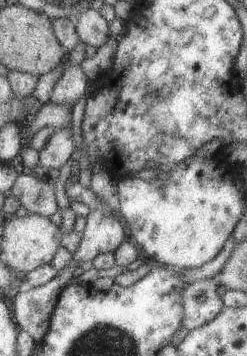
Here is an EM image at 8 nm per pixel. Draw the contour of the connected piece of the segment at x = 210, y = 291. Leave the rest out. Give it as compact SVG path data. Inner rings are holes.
M212 278L199 279L187 284L181 290L181 327L193 330L213 320L221 308L224 307L221 298L217 295L217 281Z

